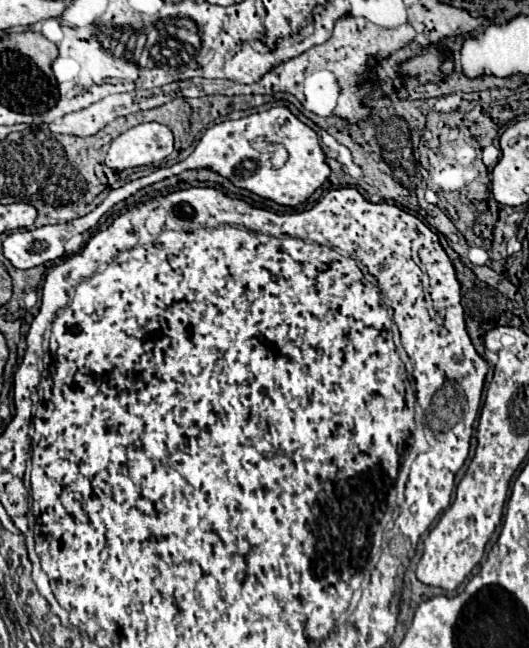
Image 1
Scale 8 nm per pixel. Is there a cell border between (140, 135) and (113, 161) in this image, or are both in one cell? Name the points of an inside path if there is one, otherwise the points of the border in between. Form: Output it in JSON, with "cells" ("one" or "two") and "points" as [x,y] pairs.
{"cells":"one","points":[[122,148]]}

